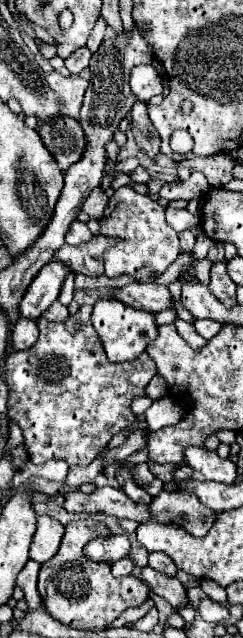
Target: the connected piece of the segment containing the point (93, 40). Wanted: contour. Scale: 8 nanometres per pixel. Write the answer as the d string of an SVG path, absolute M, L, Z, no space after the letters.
M100 18L94 26L94 30L90 32L90 38L88 38L88 48L90 52L96 52L98 46L102 44L102 38L104 38L104 30L106 30L106 22Z

